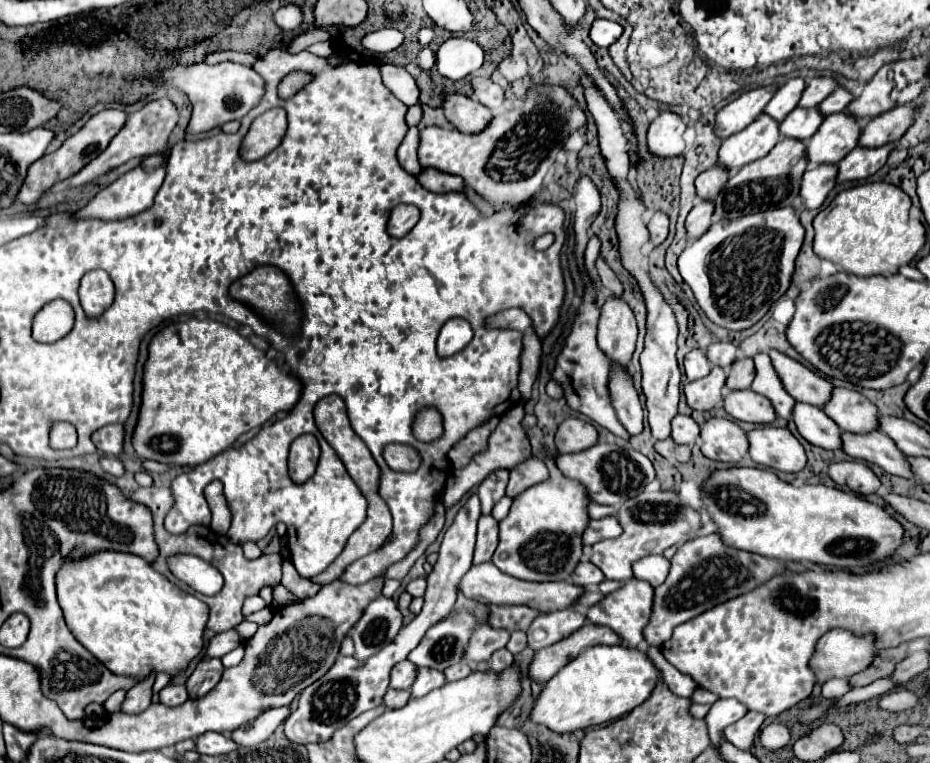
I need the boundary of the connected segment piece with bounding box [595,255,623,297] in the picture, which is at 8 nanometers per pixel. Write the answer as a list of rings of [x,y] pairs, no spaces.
[[[601,255],[597,257],[595,267],[597,267],[597,273],[599,273],[599,279],[601,279],[603,287],[609,287],[609,291],[611,291],[613,295],[619,295],[619,297],[621,297],[623,287],[621,287],[621,283],[619,283],[619,279],[615,277],[615,273],[609,269],[609,265],[603,261],[603,257],[601,257]]]

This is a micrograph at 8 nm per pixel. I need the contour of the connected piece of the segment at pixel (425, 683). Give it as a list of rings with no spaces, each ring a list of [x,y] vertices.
[[[417,667],[417,677],[415,683],[411,685],[411,693],[413,697],[423,697],[433,689],[439,689],[445,683],[445,675],[437,669],[429,669],[429,667]]]

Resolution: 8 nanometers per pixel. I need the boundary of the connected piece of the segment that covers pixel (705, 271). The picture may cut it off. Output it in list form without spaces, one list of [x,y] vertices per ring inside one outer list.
[[[793,207],[771,209],[735,221],[717,221],[709,227],[705,235],[701,235],[681,253],[679,273],[683,281],[691,287],[699,307],[709,321],[731,331],[743,331],[753,327],[769,311],[769,307],[789,289],[795,269],[795,257],[803,245],[803,235],[805,229],[801,227]]]

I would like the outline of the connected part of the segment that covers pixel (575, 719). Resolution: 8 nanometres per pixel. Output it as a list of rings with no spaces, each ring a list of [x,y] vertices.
[[[597,645],[595,649],[587,649],[587,653],[575,657],[575,661],[571,661],[543,685],[533,703],[529,719],[537,725],[549,727],[555,733],[571,733],[593,725],[603,725],[641,705],[651,695],[651,689],[655,689],[659,679],[661,675],[645,651],[629,649],[625,645]]]

